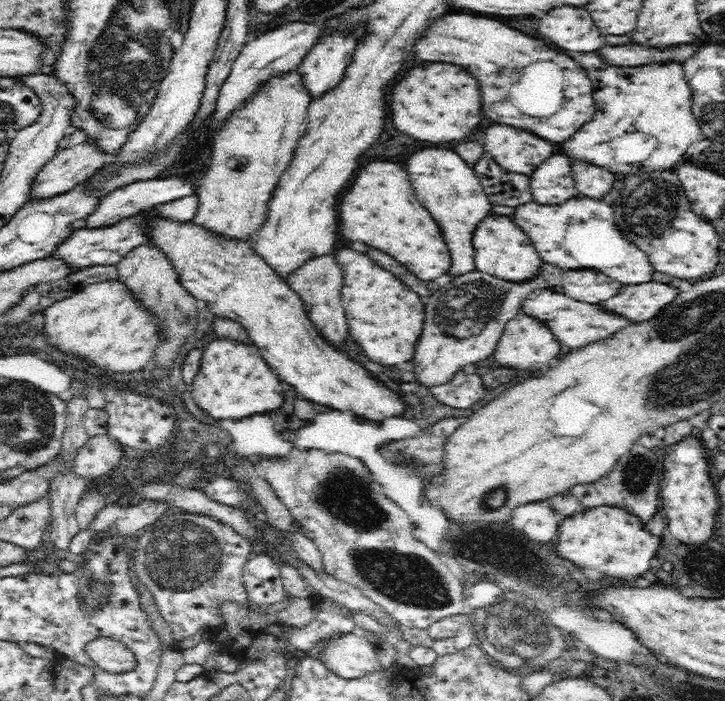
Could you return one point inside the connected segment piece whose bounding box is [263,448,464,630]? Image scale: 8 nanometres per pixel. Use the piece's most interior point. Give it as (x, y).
(365, 541)

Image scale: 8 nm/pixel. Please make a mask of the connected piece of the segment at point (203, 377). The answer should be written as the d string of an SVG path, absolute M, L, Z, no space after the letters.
M214 342L206 350L202 370L192 382L192 390L186 395L196 403L202 412L214 420L243 420L254 414L274 414L284 406L284 390L278 378L270 372L266 362L254 348Z

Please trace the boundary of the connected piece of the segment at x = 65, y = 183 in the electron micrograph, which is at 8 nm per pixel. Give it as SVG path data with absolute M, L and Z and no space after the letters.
M87 142L80 143L71 148L56 150L54 156L40 167L35 177L30 182L30 188L27 190L28 202L41 202L42 200L50 200L59 195L66 194L84 182L94 171L107 161L104 154L99 154L91 144Z

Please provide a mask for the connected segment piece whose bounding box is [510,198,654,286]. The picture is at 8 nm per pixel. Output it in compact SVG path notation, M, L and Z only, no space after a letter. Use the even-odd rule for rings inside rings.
M569 200L558 206L542 206L538 202L519 204L510 214L514 224L534 242L544 262L560 268L596 268L620 284L644 284L652 280L654 268L646 254L620 232L614 210L606 202L594 200ZM590 232L590 238L588 238Z

